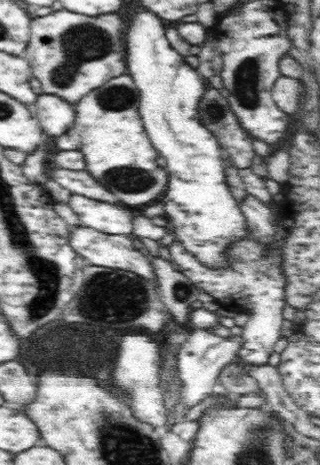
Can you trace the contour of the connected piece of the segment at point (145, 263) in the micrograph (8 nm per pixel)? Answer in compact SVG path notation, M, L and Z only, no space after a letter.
M83 225L71 226L70 245L89 265L124 269L150 280L156 279L147 253L133 246L133 237L107 235Z

